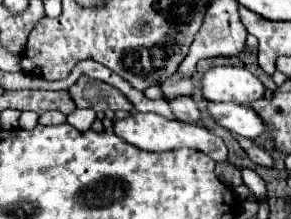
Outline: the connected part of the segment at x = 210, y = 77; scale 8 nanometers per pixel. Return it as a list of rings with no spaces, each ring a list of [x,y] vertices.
[[[211,67],[201,77],[203,97],[249,105],[265,93],[263,83],[245,67]]]

